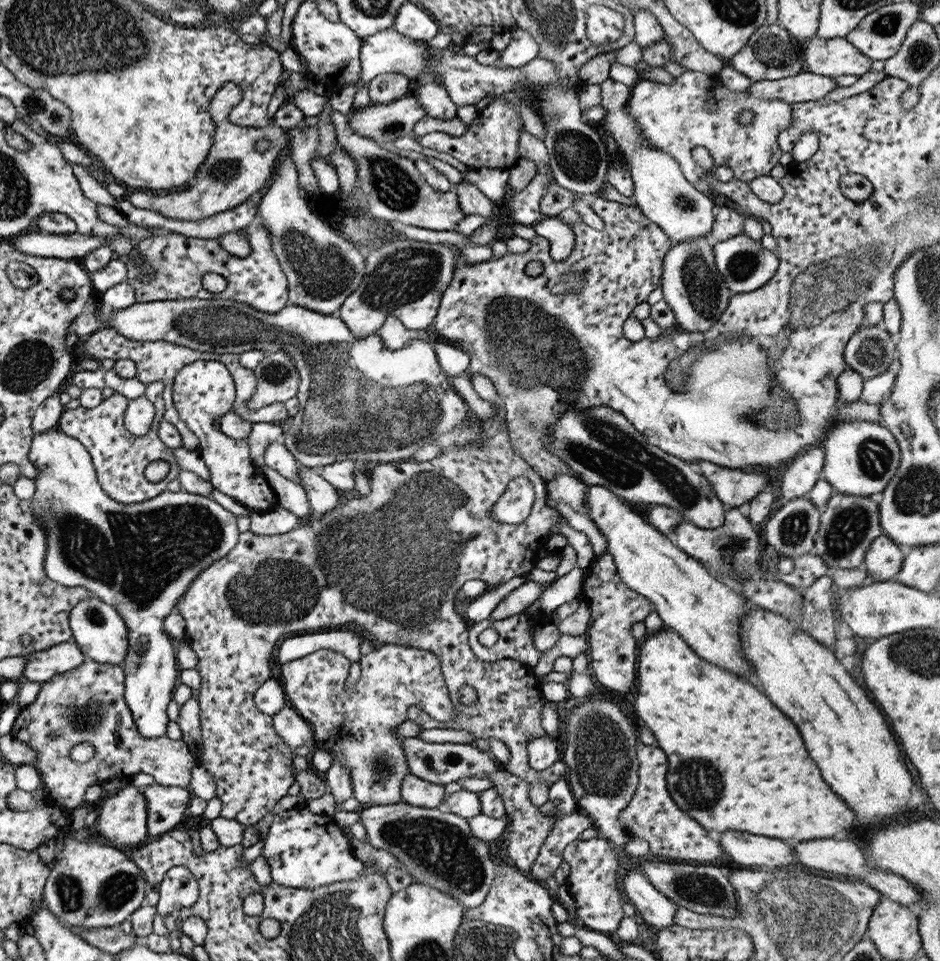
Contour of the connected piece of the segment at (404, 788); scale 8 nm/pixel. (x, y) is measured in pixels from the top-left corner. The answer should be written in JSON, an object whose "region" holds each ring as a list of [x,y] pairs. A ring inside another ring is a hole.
{"region":[[[407,774],[400,784],[401,803],[419,808],[440,808],[443,803],[443,786],[433,784],[413,774]]]}

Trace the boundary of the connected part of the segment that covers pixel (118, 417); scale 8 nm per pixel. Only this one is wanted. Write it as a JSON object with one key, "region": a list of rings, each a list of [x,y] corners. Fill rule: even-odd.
{"region":[[[159,380],[145,385],[144,400],[153,410],[153,417],[149,430],[143,436],[133,436],[123,428],[123,415],[128,399],[116,392],[104,398],[95,408],[61,411],[57,428],[71,437],[76,437],[87,449],[97,483],[103,492],[115,502],[131,504],[152,499],[164,491],[170,480],[177,479],[180,468],[175,462],[171,449],[165,446],[157,436],[157,426],[159,426],[164,412],[162,390],[163,383]],[[157,459],[165,460],[169,464],[169,472],[161,482],[149,482],[143,478],[143,469],[149,462]]]}

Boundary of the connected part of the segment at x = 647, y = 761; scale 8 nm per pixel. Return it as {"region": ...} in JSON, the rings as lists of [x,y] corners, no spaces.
{"region":[[[637,744],[636,756],[639,764],[637,788],[631,795],[629,803],[625,805],[625,809],[619,811],[617,823],[621,828],[625,828],[629,832],[630,838],[635,836],[635,838],[639,838],[639,840],[642,838],[649,843],[649,851],[646,857],[667,862],[686,862],[688,859],[692,859],[693,862],[706,864],[724,855],[718,842],[707,836],[706,830],[703,830],[696,820],[693,820],[687,813],[679,809],[673,800],[669,798],[669,793],[665,790],[665,754],[655,746]]]}

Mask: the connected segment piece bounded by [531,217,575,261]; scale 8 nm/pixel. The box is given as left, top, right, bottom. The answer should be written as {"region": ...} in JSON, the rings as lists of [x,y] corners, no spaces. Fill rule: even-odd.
{"region":[[[547,217],[542,218],[531,228],[535,230],[537,236],[542,236],[548,240],[550,250],[555,254],[557,260],[561,261],[569,255],[573,243],[575,243],[575,236],[573,236],[569,226],[554,217]]]}

